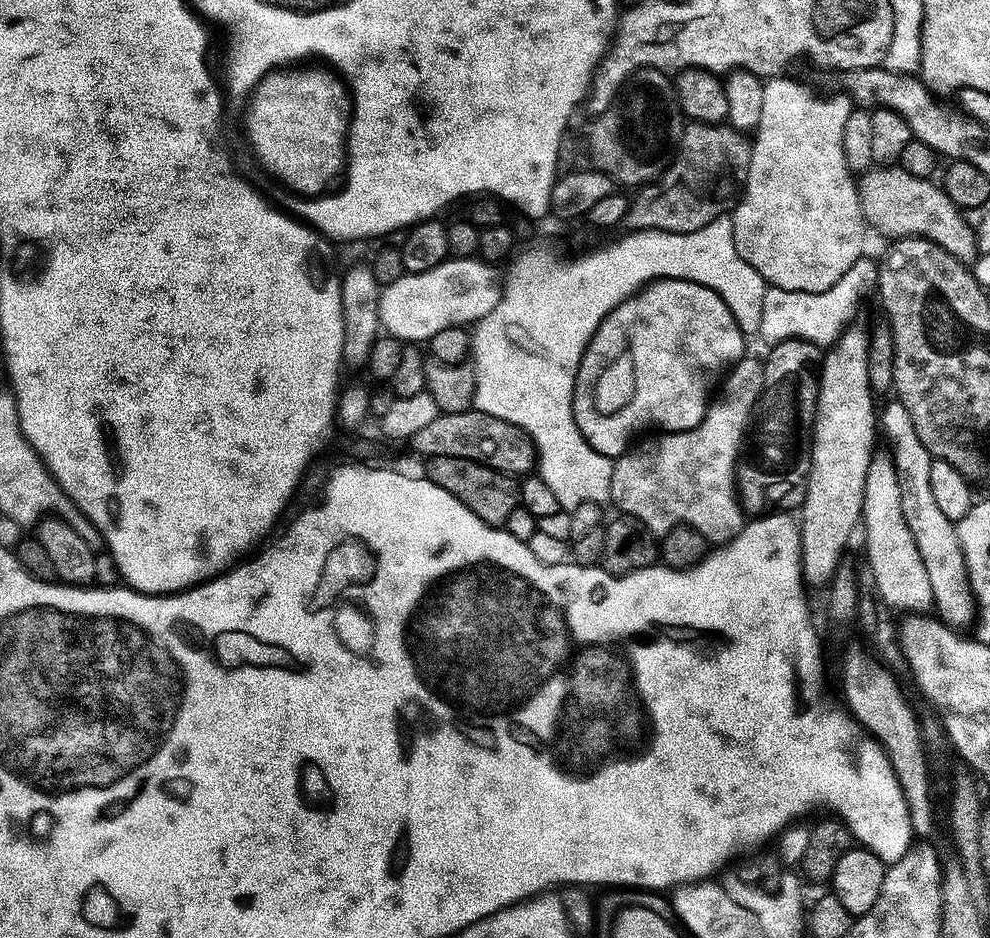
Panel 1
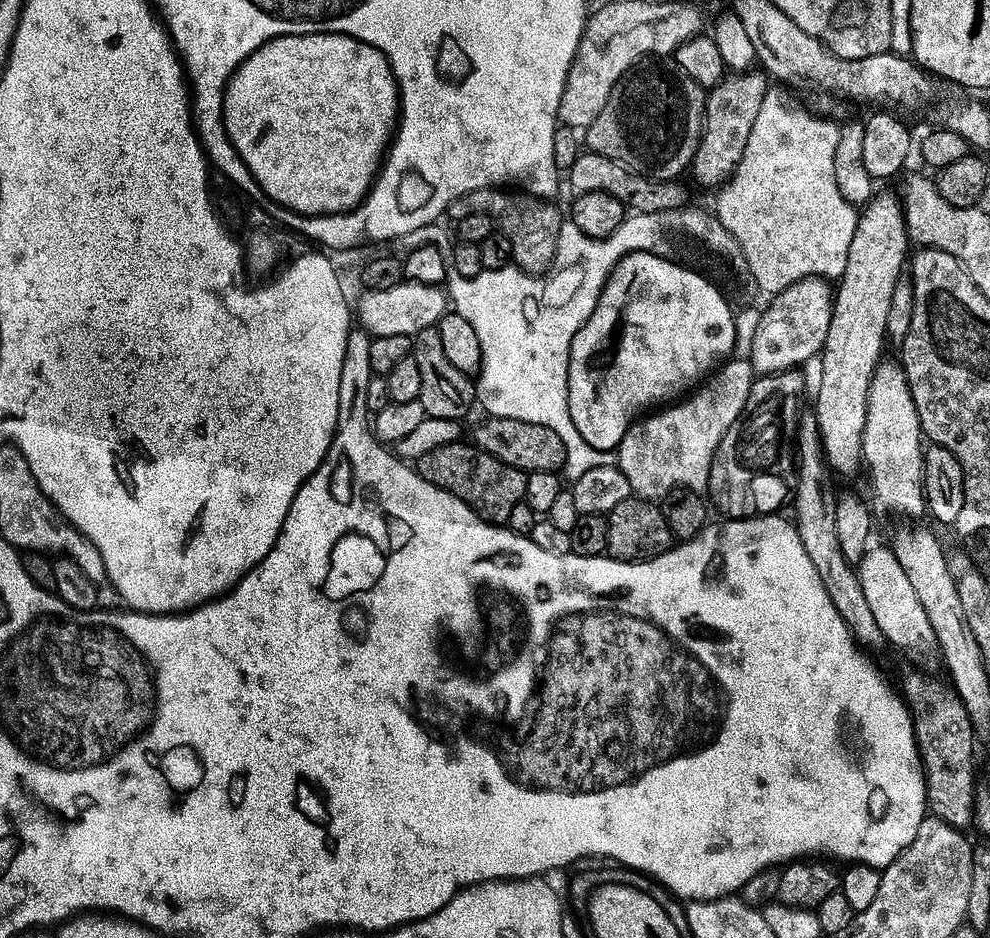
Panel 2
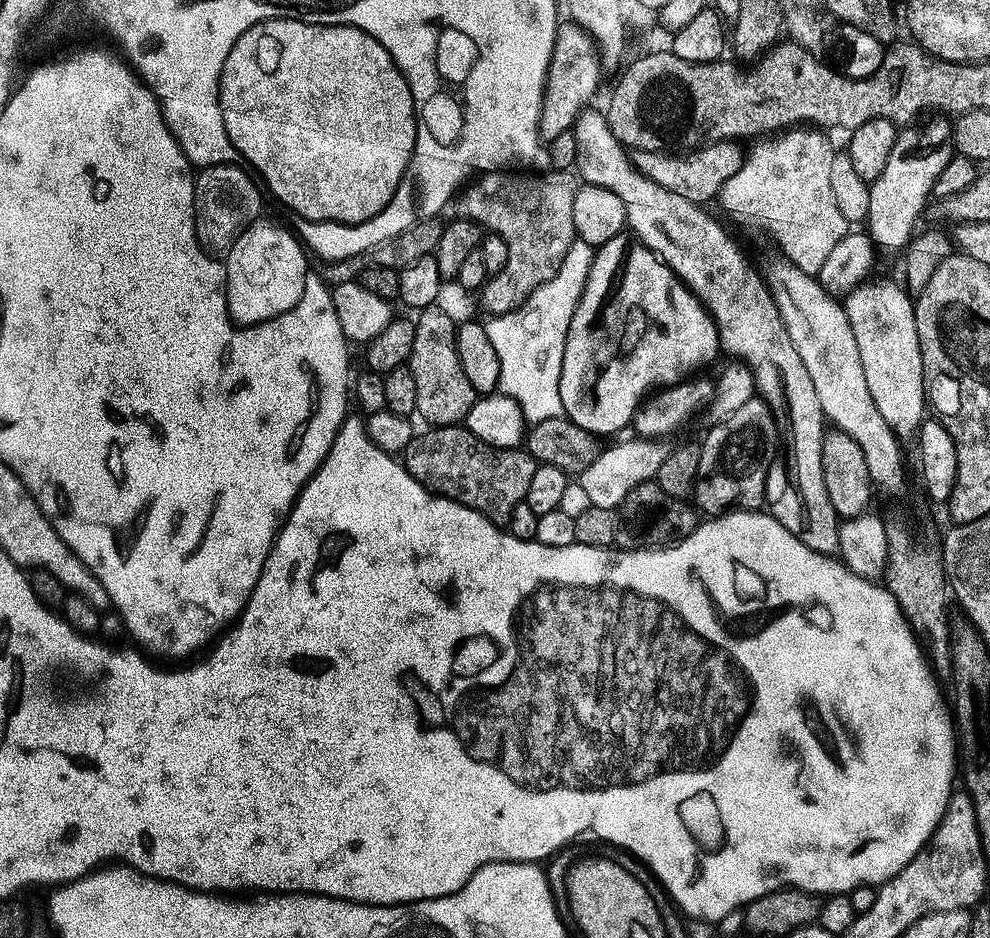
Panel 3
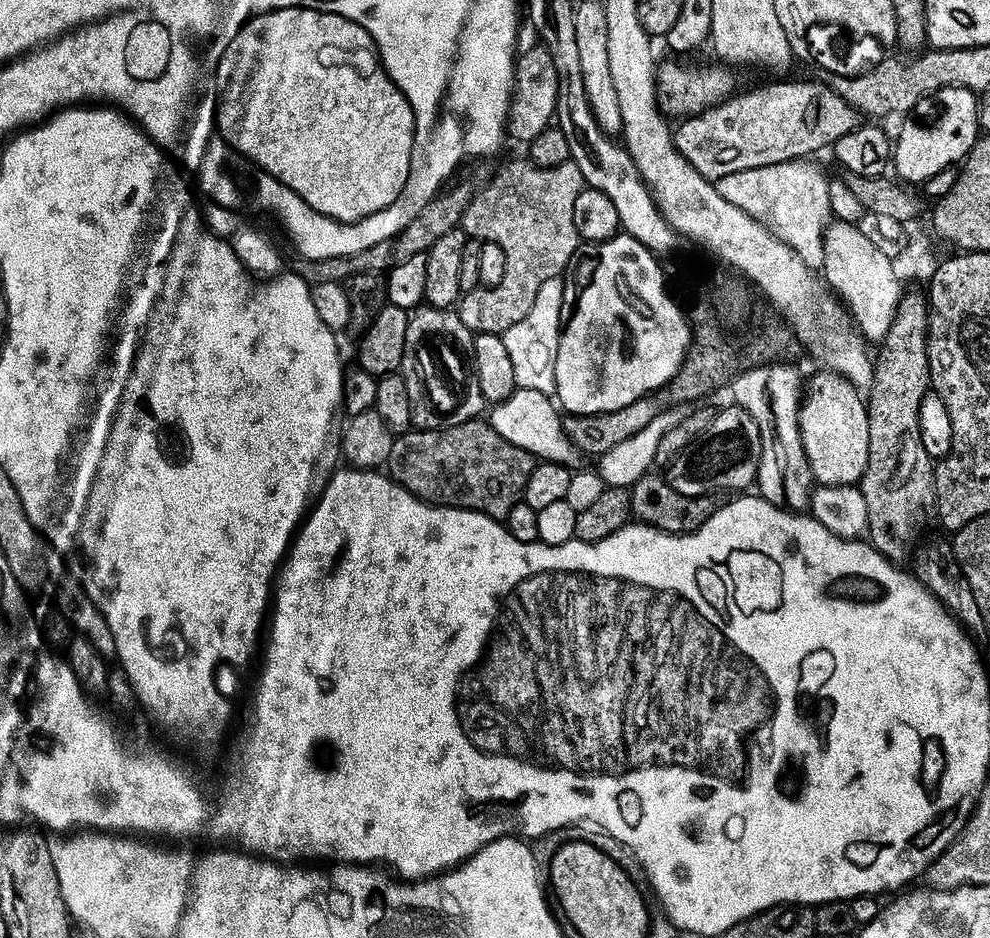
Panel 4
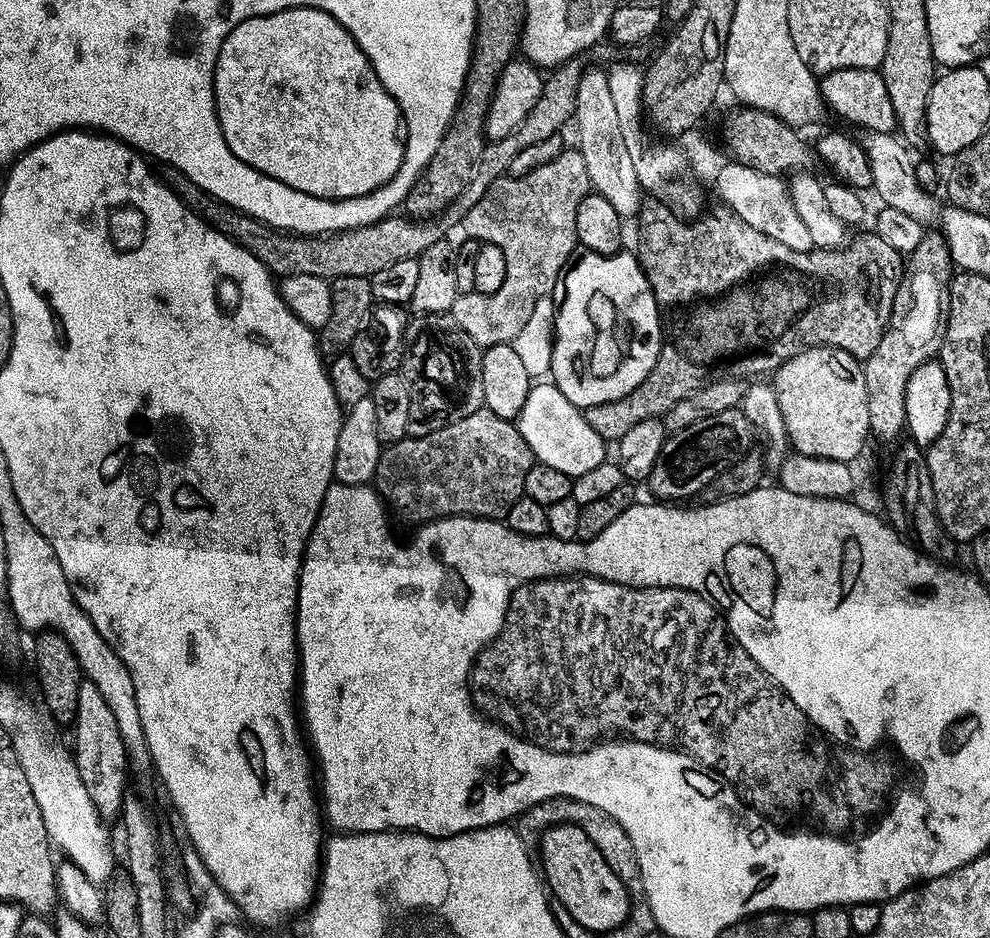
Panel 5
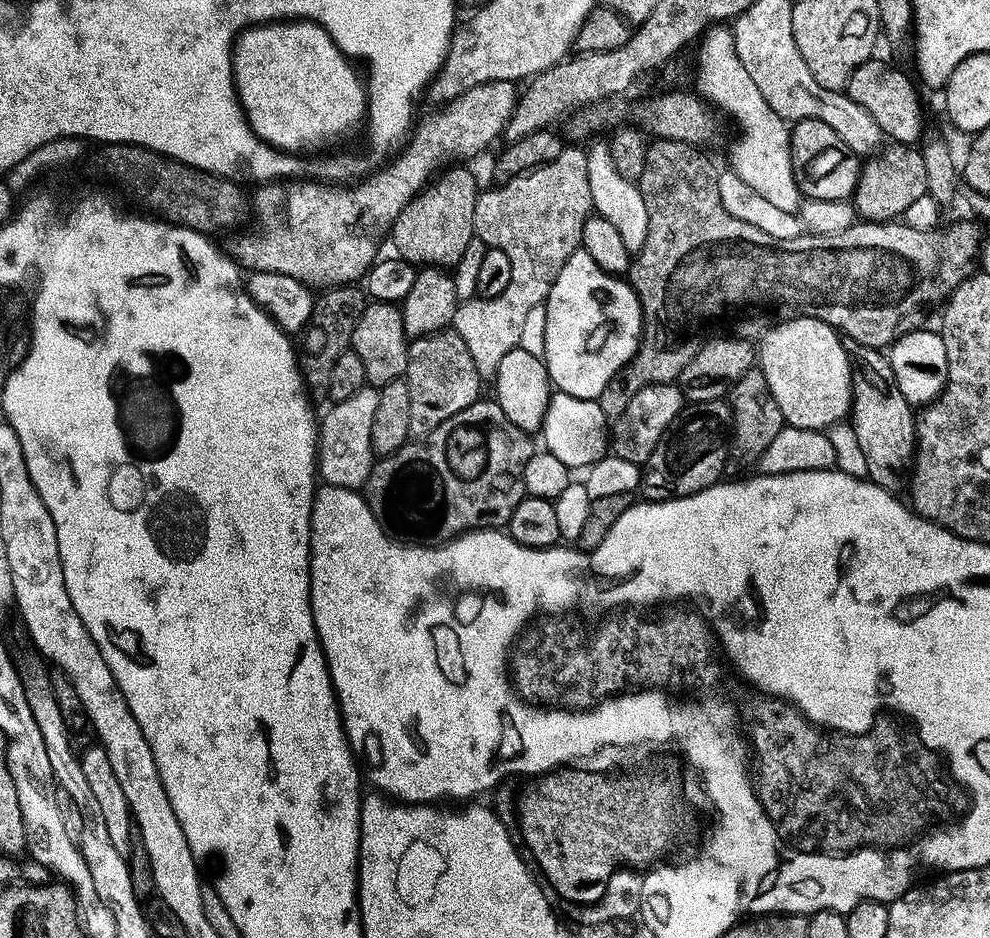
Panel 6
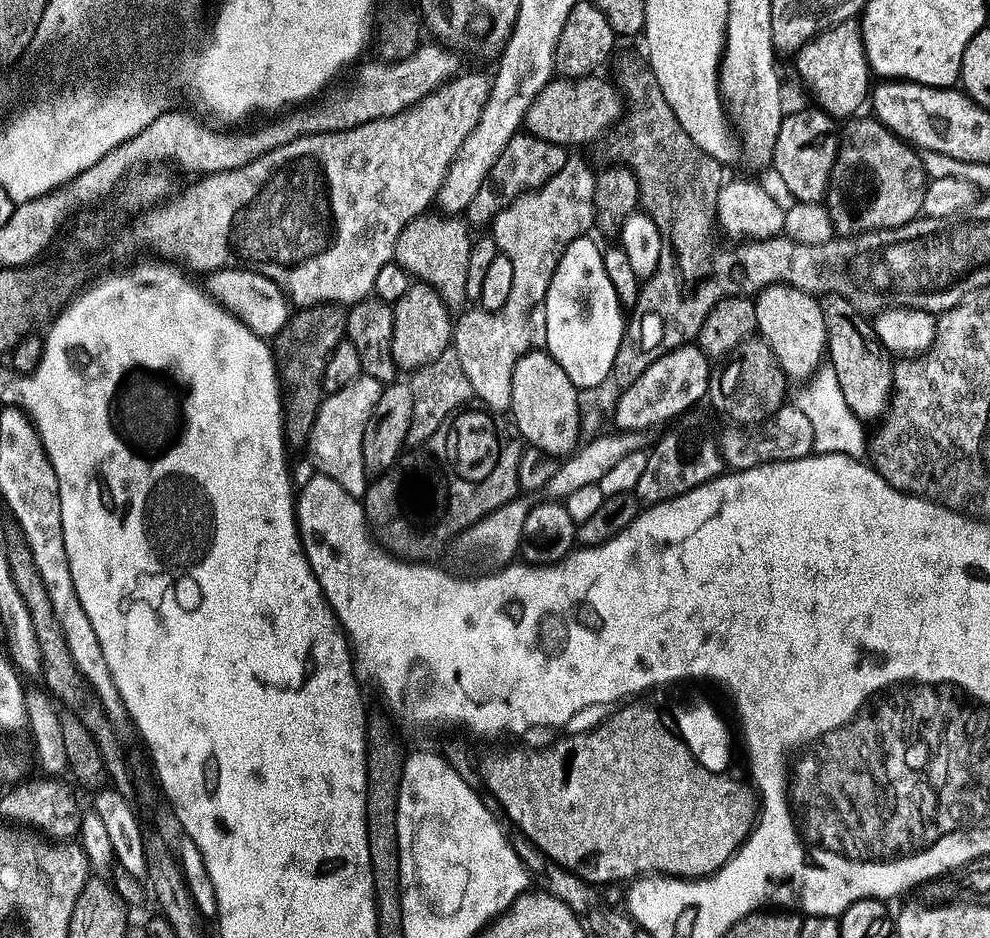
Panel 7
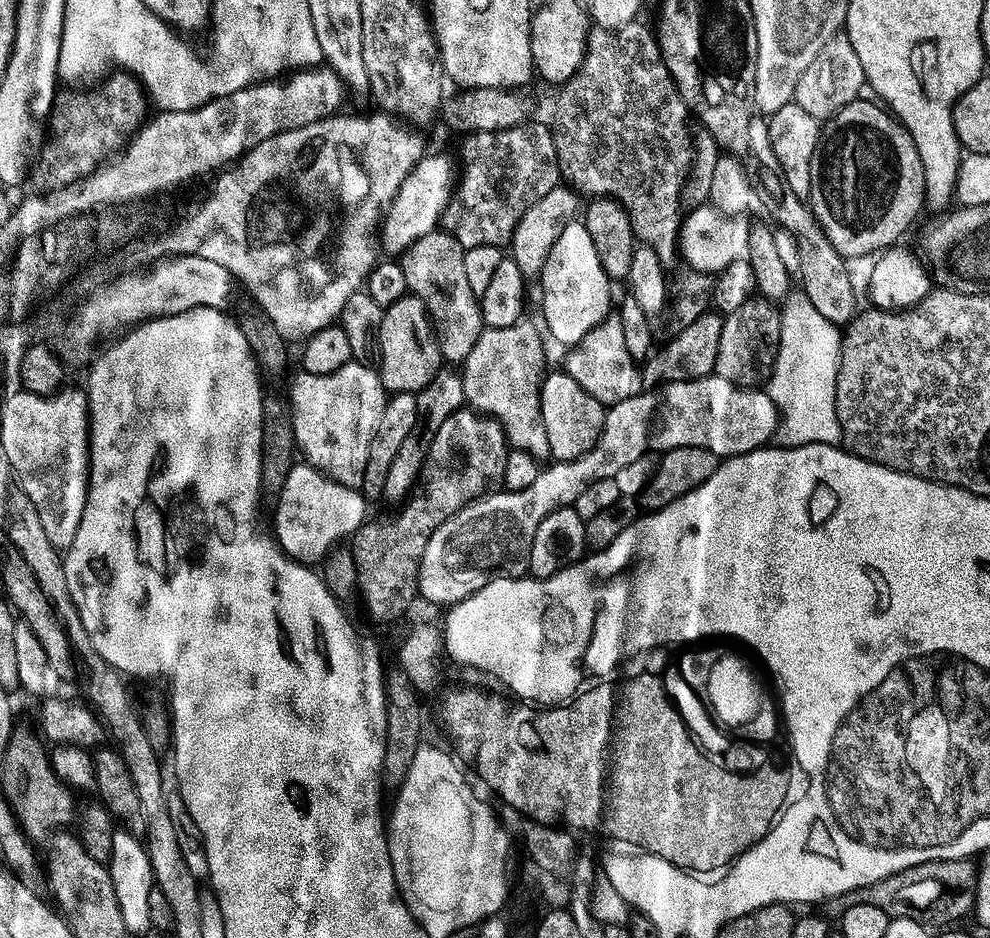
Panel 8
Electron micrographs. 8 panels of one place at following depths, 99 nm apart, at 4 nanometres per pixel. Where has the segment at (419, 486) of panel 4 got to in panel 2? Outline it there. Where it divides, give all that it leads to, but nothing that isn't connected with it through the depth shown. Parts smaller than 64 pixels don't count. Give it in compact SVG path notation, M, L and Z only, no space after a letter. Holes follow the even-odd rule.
M468 442L443 445L440 449L426 454L418 462L418 471L426 482L457 496L488 524L507 526L510 514L514 514L515 508L526 501L529 473L503 464L498 458Z

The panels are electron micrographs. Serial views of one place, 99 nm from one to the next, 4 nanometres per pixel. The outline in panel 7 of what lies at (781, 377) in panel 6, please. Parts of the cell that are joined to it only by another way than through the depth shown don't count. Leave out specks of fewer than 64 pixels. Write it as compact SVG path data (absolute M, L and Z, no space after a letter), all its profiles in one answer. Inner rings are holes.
M786 284L764 289L754 303L757 331L774 350L785 377L799 382L810 380L820 370L827 355L828 331L823 303L808 292Z

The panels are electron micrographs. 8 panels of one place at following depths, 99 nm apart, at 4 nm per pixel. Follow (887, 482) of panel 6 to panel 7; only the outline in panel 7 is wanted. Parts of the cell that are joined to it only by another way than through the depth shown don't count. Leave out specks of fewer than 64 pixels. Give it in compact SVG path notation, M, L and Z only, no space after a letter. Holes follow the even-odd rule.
M825 295L822 300L828 331L827 359L838 374L846 402L861 422L879 421L892 403L893 361L876 337L870 320L845 296Z

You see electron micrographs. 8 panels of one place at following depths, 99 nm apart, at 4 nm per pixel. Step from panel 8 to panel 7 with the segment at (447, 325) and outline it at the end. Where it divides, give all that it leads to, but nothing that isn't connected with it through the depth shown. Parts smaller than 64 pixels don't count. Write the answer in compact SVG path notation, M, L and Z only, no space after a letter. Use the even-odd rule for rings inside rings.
M425 214L402 230L396 247L395 263L406 270L413 281L438 290L442 302L450 310L463 309L469 303L467 298L467 282L472 245L473 229L467 219L443 214ZM472 231L472 232L471 232ZM464 305L464 306L463 306Z

